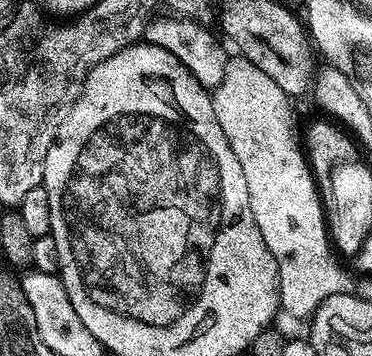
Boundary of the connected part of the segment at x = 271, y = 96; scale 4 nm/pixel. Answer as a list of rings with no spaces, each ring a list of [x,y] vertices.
[[[239,55],[233,56],[226,67],[226,75],[222,83],[212,93],[214,115],[234,151],[238,155],[238,163],[242,163],[242,175],[246,175],[246,187],[250,191],[250,211],[254,211],[254,223],[258,223],[258,231],[262,231],[262,239],[266,239],[266,247],[272,253],[280,253],[280,257],[300,257],[300,265],[320,281],[320,257],[328,257],[328,253],[320,253],[320,241],[324,241],[326,232],[326,209],[320,206],[320,193],[316,190],[317,178],[312,172],[307,156],[302,155],[302,137],[296,133],[296,117],[292,114],[293,102],[288,94],[270,79],[254,63]]]

